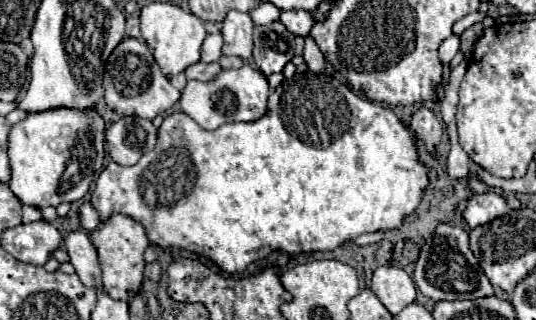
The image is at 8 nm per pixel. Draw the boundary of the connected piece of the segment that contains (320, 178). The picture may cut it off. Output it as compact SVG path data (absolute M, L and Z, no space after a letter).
M297 72L291 80L283 80L281 86L277 86L275 92L269 96L269 108L265 116L255 122L229 122L219 126L217 130L203 130L185 112L171 112L163 120L157 136L159 136L157 146L151 152L143 154L137 164L133 166L121 166L115 162L107 164L107 168L97 178L95 192L91 194L91 206L99 212L101 220L107 220L111 214L127 214L145 226L147 238L153 244L159 244L163 248L185 248L189 252L207 256L221 270L229 274L243 272L251 262L259 260L251 256L253 254L257 256L257 252L263 252L263 250L283 250L287 254L315 252L315 250L323 252L323 250L333 250L339 244L365 232L385 232L385 230L399 228L403 218L411 216L417 210L423 198L423 190L429 184L429 168L419 160L415 132L409 126L405 126L391 108L357 96L343 82L327 74L315 74L315 72L299 74Z

